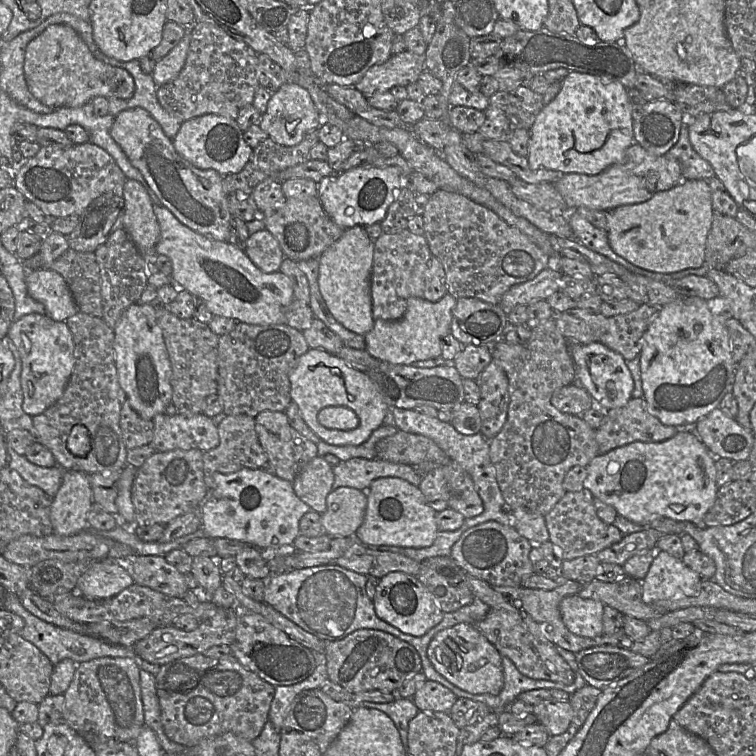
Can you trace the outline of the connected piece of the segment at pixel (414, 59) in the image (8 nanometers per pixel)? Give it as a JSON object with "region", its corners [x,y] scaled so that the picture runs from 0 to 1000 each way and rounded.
{"region":[[[536,66],[528,71],[519,71],[505,85],[492,87],[468,115],[483,128],[489,128],[515,122],[522,114],[538,115],[552,108],[561,94],[560,75]]]}

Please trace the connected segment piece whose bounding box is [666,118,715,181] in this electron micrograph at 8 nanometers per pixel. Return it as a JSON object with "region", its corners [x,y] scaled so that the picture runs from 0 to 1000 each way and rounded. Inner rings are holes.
{"region":[[[911,159],[903,161],[896,189],[881,202],[896,212],[902,224],[903,238],[934,238],[946,233],[942,220],[915,194],[911,185]]]}

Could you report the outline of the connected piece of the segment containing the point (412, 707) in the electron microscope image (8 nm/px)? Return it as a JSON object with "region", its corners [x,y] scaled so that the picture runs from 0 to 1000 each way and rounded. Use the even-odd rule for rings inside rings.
{"region":[[[525,922],[519,929],[497,930],[480,927],[479,934],[500,938],[512,944],[521,955],[528,967],[533,987],[538,993],[541,955],[556,940],[545,925]]]}

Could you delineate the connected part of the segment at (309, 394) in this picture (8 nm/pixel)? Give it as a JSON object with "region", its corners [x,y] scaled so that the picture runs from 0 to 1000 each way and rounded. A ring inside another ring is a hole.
{"region":[[[410,460],[397,472],[393,484],[382,496],[382,503],[386,530],[394,536],[399,553],[411,569],[434,587],[478,589],[507,561],[513,534],[497,509],[485,493],[462,484],[444,468]],[[438,537],[455,537],[467,542],[476,557],[474,565],[466,569],[446,569],[425,562],[421,557],[422,545]]]}

